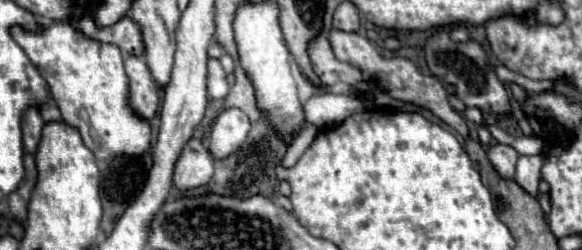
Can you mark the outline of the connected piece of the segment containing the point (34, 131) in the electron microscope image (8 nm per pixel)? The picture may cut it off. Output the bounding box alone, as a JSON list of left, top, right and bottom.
[22,107,46,155]

